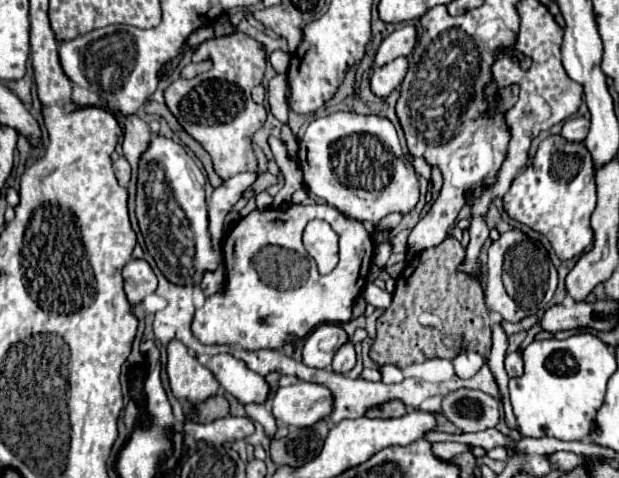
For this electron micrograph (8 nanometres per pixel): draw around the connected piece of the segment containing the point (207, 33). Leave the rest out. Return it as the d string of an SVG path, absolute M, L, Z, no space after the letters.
M204 26L195 31L188 39L188 49L195 50L204 41L211 39L215 36L212 26Z

